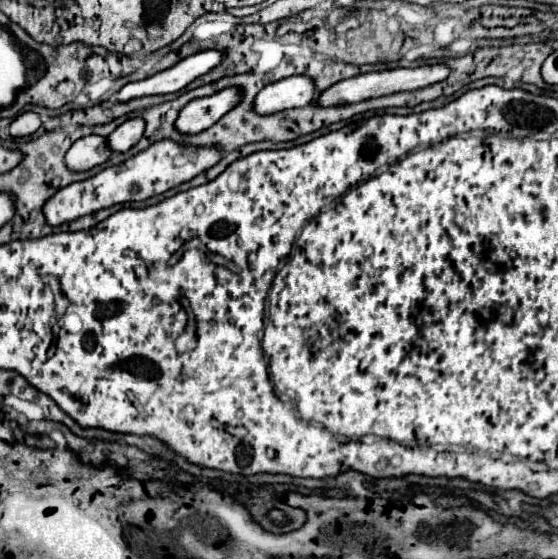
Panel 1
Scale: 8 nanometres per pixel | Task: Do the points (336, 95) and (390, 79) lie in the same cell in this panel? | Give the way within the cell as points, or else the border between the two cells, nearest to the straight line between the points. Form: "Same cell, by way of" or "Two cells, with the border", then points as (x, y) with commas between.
Same cell, by way of (363, 86)

